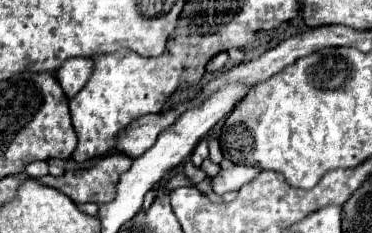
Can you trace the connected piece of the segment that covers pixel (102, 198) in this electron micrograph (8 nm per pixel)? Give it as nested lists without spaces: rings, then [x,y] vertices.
[[[111,152],[109,156],[101,158],[91,168],[67,170],[63,176],[43,176],[41,182],[45,186],[57,188],[67,194],[75,204],[83,202],[111,202],[115,198],[115,186],[119,176],[131,168],[131,158],[121,152]]]

